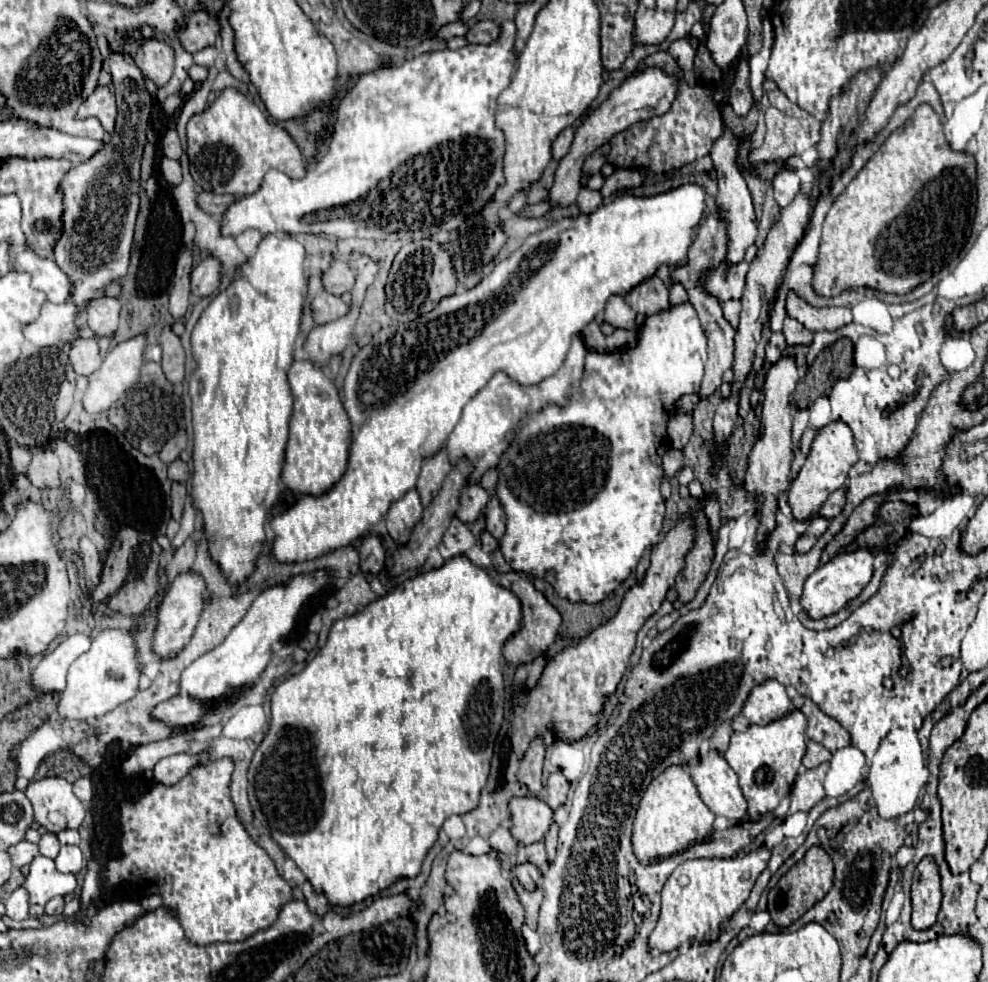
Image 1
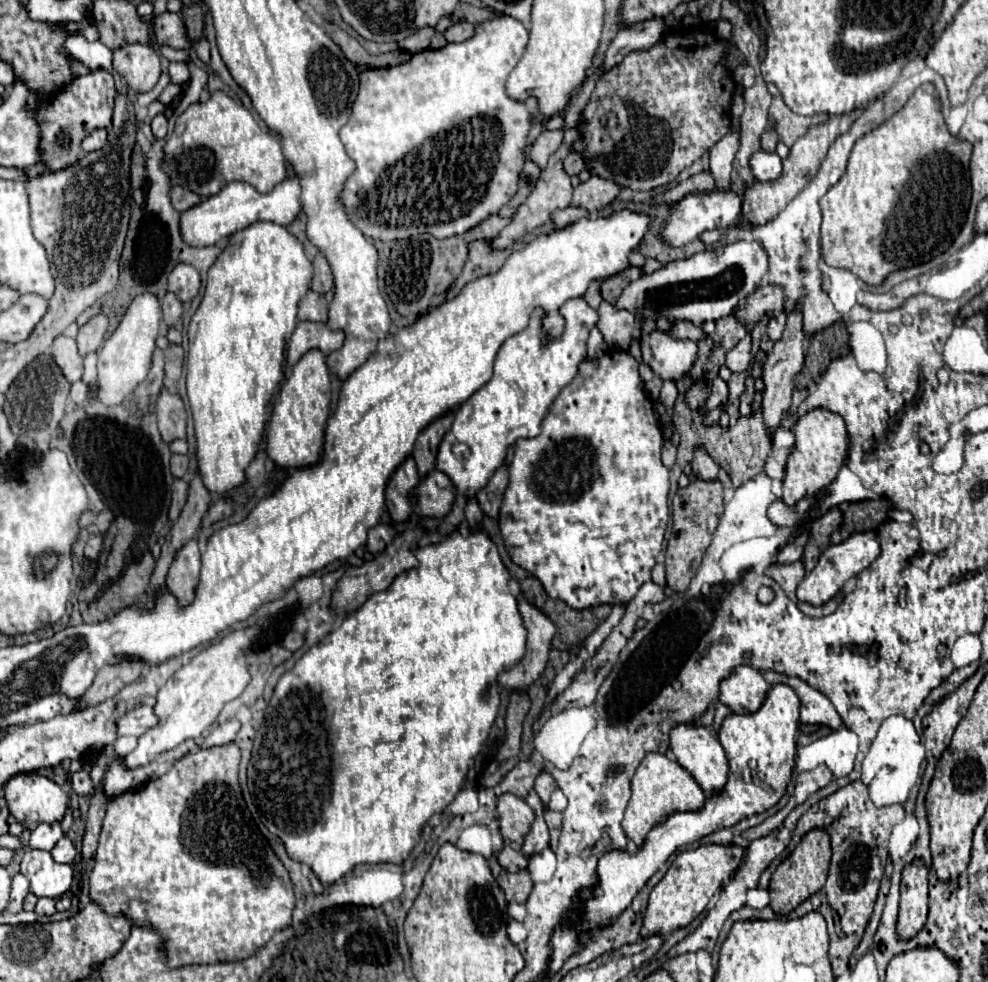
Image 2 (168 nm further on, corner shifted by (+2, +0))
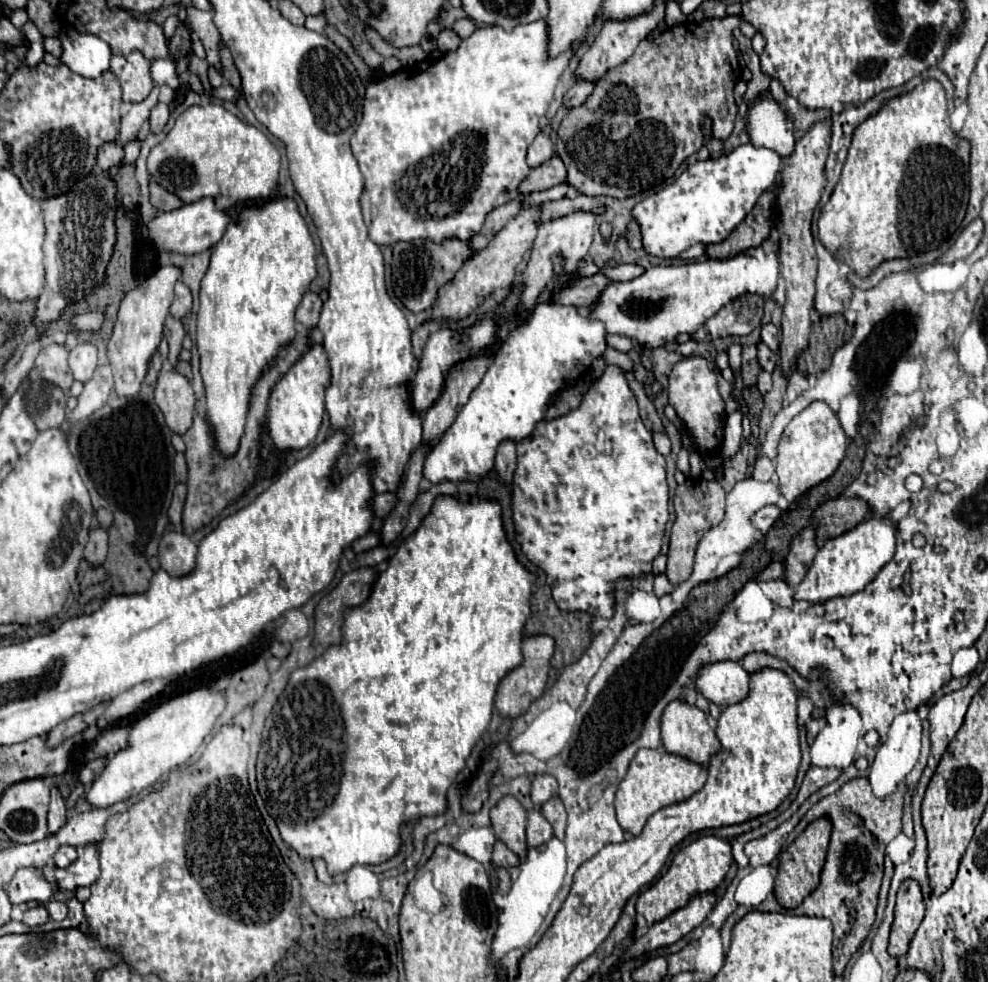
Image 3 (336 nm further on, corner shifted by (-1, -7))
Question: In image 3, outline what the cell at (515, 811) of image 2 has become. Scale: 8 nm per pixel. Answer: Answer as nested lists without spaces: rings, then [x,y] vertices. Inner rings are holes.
[[[503,797],[491,809],[491,827],[495,837],[503,841],[513,853],[523,859],[527,855],[527,841],[525,841],[525,827],[527,827],[527,811],[515,797]]]

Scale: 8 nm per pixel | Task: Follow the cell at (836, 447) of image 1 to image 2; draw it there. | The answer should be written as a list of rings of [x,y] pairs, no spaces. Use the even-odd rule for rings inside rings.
[[[820,408],[810,410],[806,416],[802,416],[796,422],[794,434],[796,434],[796,444],[786,464],[784,496],[782,496],[782,500],[788,506],[794,506],[798,500],[814,496],[822,488],[826,488],[844,466],[844,460],[850,450],[844,418],[830,410],[820,410]]]

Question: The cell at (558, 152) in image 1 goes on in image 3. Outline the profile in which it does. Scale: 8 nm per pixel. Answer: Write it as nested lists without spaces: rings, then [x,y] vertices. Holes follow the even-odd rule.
[[[539,133],[539,135],[535,137],[535,141],[533,141],[533,143],[529,145],[529,149],[527,149],[527,165],[529,165],[529,167],[537,167],[539,163],[545,163],[547,159],[551,159],[553,153],[555,153],[553,141],[551,141],[547,135]]]

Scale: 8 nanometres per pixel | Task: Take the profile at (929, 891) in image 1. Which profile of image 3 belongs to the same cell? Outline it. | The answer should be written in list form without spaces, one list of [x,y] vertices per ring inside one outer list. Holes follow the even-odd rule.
[[[907,879],[901,883],[897,891],[897,905],[895,905],[895,919],[891,925],[891,939],[889,939],[889,955],[901,957],[907,953],[911,943],[911,935],[915,935],[919,923],[925,915],[925,903],[921,895],[919,883]]]

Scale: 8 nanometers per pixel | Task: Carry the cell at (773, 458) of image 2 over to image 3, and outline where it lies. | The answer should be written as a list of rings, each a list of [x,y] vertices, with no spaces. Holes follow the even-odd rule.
[[[757,457],[755,465],[753,465],[753,479],[757,481],[769,481],[773,475],[773,463],[769,457]]]

